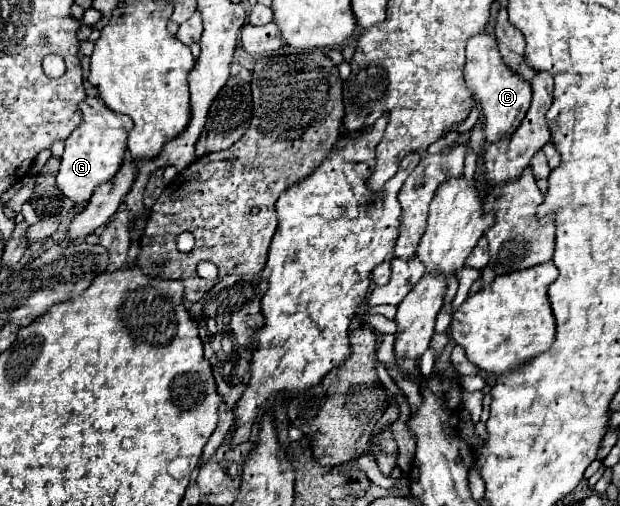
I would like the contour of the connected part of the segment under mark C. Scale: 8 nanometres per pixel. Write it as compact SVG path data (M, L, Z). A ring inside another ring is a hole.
M481 32L467 42L467 64L465 78L477 104L483 110L485 138L487 142L497 142L509 136L525 118L531 104L531 84L527 84L519 74L515 74L497 50L497 38L493 34Z

